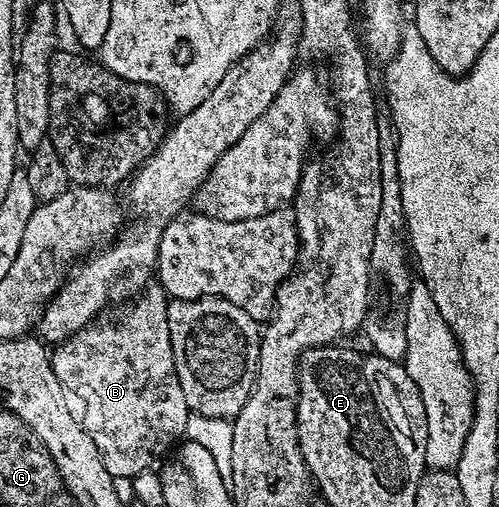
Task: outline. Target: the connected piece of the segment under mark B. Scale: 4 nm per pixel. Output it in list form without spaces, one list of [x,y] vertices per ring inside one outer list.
[[[157,282],[150,283],[142,292],[145,293],[138,298],[137,305],[135,305],[134,308],[122,318],[121,328],[97,328],[98,326],[82,328],[81,331],[76,332],[73,336],[62,340],[51,352],[55,374],[64,388],[72,393],[74,397],[77,395],[78,398],[81,399],[81,404],[85,407],[85,416],[83,412],[85,429],[91,434],[91,438],[95,442],[95,446],[103,458],[103,466],[107,466],[107,470],[114,476],[114,478],[121,478],[121,476],[132,478],[138,476],[140,472],[152,469],[154,467],[153,459],[155,459],[156,456],[161,455],[161,457],[164,457],[166,453],[168,453],[170,449],[172,449],[174,445],[185,436],[185,427],[187,426],[187,422],[191,415],[189,407],[187,406],[187,398],[183,398],[183,386],[179,386],[179,374],[175,370],[175,358],[173,357],[173,351],[171,350],[171,330],[167,326],[169,300],[165,295],[164,288],[162,288],[160,283]]]

